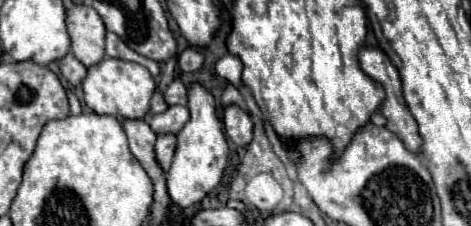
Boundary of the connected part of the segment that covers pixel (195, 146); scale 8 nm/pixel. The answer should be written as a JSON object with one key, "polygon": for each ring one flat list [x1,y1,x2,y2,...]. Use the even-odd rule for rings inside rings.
{"polygon":[[193,84,189,86,187,106,191,112,191,120,177,134,175,158,167,172,167,190,171,194,171,200,181,208,199,204,221,182,227,160,229,160,229,146,223,134,223,124,215,112,213,96,203,86]]}

